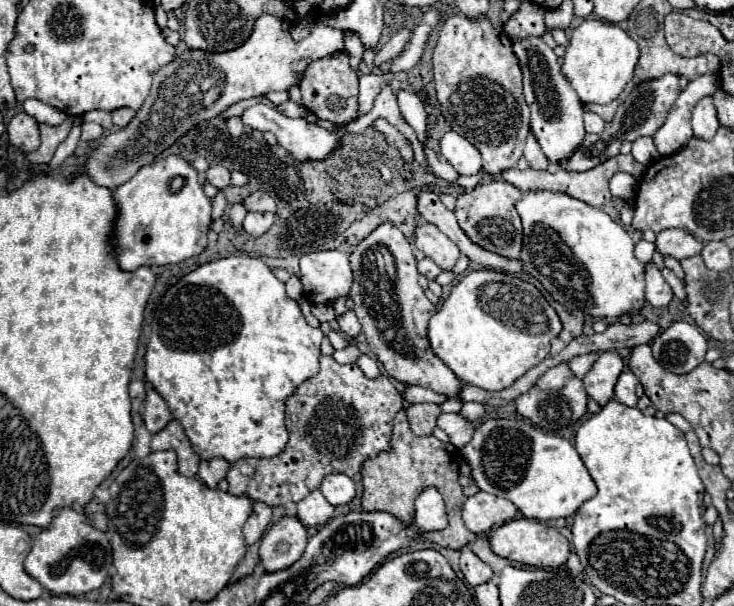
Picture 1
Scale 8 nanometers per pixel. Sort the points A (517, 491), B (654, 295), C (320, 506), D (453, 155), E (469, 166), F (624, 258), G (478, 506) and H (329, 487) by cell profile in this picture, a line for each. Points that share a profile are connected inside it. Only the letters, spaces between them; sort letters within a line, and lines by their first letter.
A
B
C
D E
F
G
H

